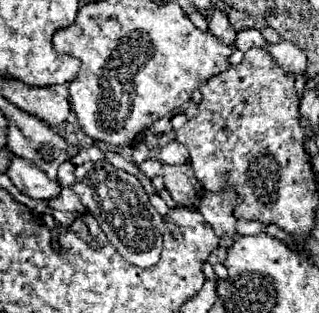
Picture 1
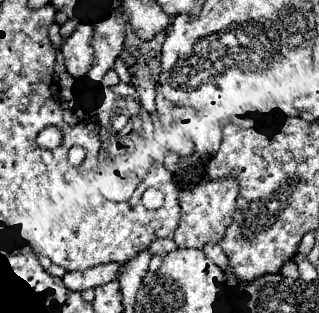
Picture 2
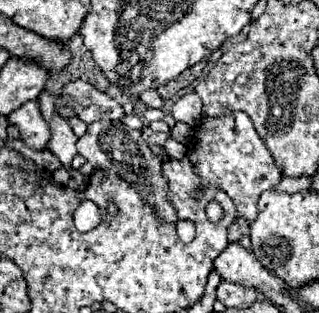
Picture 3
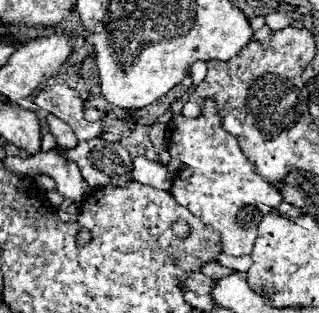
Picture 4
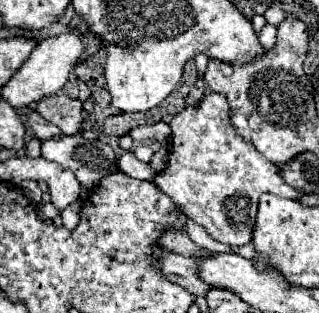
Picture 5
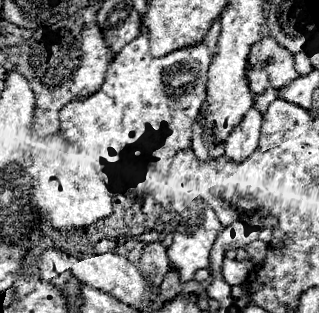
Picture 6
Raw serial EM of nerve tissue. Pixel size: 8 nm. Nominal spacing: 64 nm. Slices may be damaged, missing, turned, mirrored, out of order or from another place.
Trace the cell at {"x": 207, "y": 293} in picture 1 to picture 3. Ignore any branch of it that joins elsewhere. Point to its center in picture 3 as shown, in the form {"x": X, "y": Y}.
{"x": 198, "y": 312}

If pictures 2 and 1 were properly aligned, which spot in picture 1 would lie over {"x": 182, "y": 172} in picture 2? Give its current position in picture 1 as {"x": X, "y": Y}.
{"x": 179, "y": 192}

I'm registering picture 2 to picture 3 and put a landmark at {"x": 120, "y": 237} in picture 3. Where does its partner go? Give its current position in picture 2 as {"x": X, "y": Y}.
{"x": 62, "y": 183}

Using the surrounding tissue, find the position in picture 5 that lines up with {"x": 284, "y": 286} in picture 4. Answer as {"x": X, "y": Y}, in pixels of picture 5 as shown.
{"x": 282, "y": 271}

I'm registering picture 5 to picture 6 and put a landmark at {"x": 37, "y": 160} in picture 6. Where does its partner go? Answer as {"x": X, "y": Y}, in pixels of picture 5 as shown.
{"x": 186, "y": 44}

